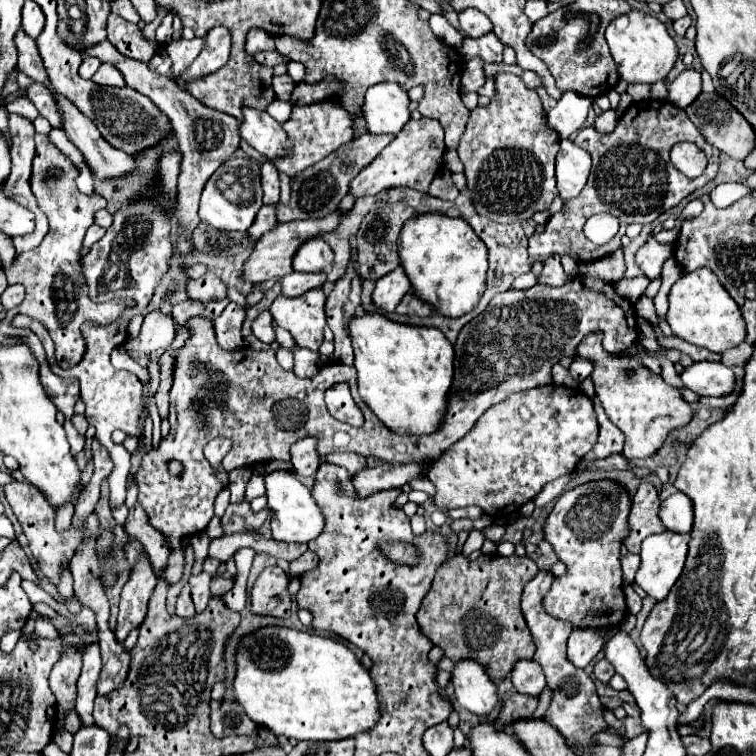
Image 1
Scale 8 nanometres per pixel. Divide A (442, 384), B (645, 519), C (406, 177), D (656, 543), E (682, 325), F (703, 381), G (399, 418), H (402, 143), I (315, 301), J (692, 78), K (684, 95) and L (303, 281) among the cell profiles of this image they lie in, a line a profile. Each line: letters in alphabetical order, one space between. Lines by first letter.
A G
B
C H
D
E
F
I
J K
L

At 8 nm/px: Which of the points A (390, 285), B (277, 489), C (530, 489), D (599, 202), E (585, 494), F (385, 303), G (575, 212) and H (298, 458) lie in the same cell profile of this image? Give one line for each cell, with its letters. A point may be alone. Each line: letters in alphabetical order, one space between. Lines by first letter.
A F
B
C
D G
E
H

